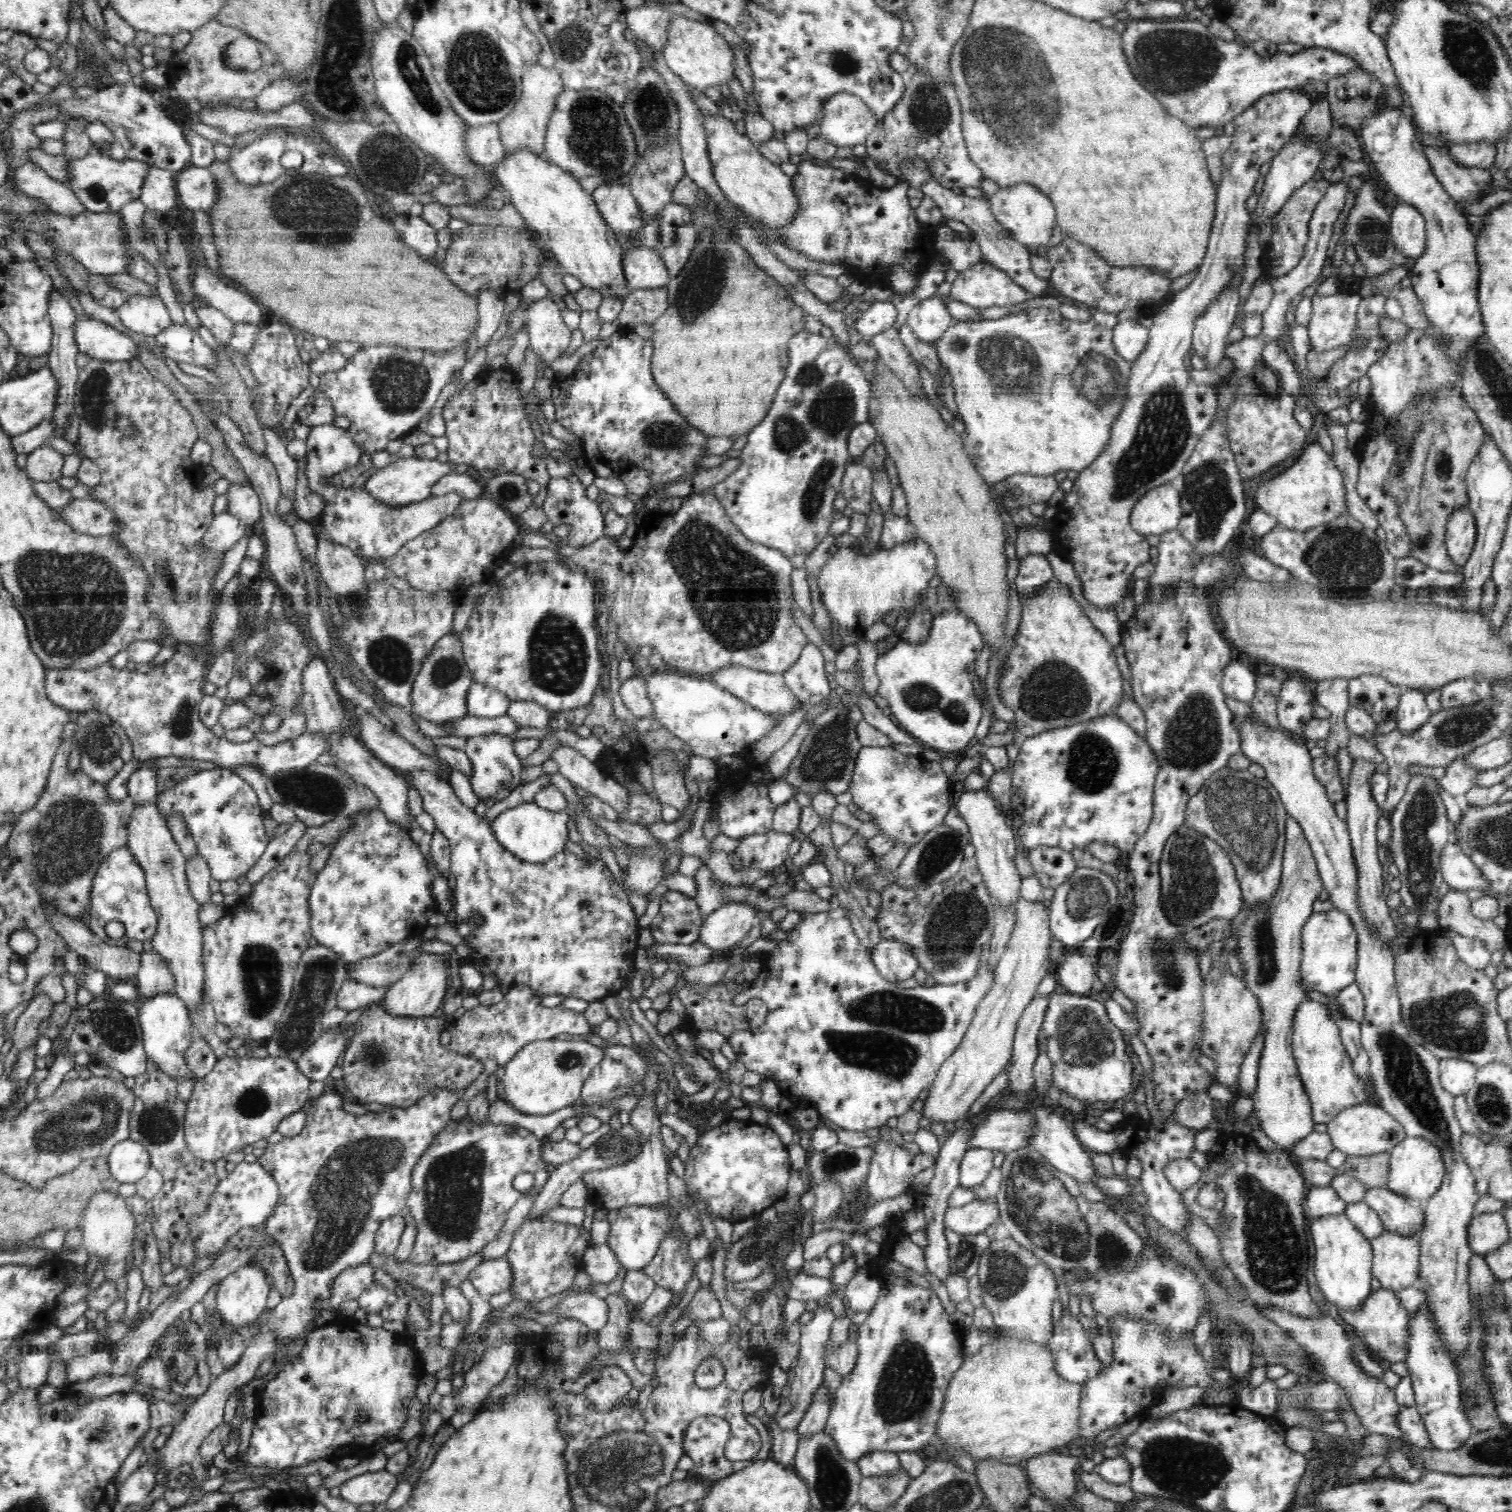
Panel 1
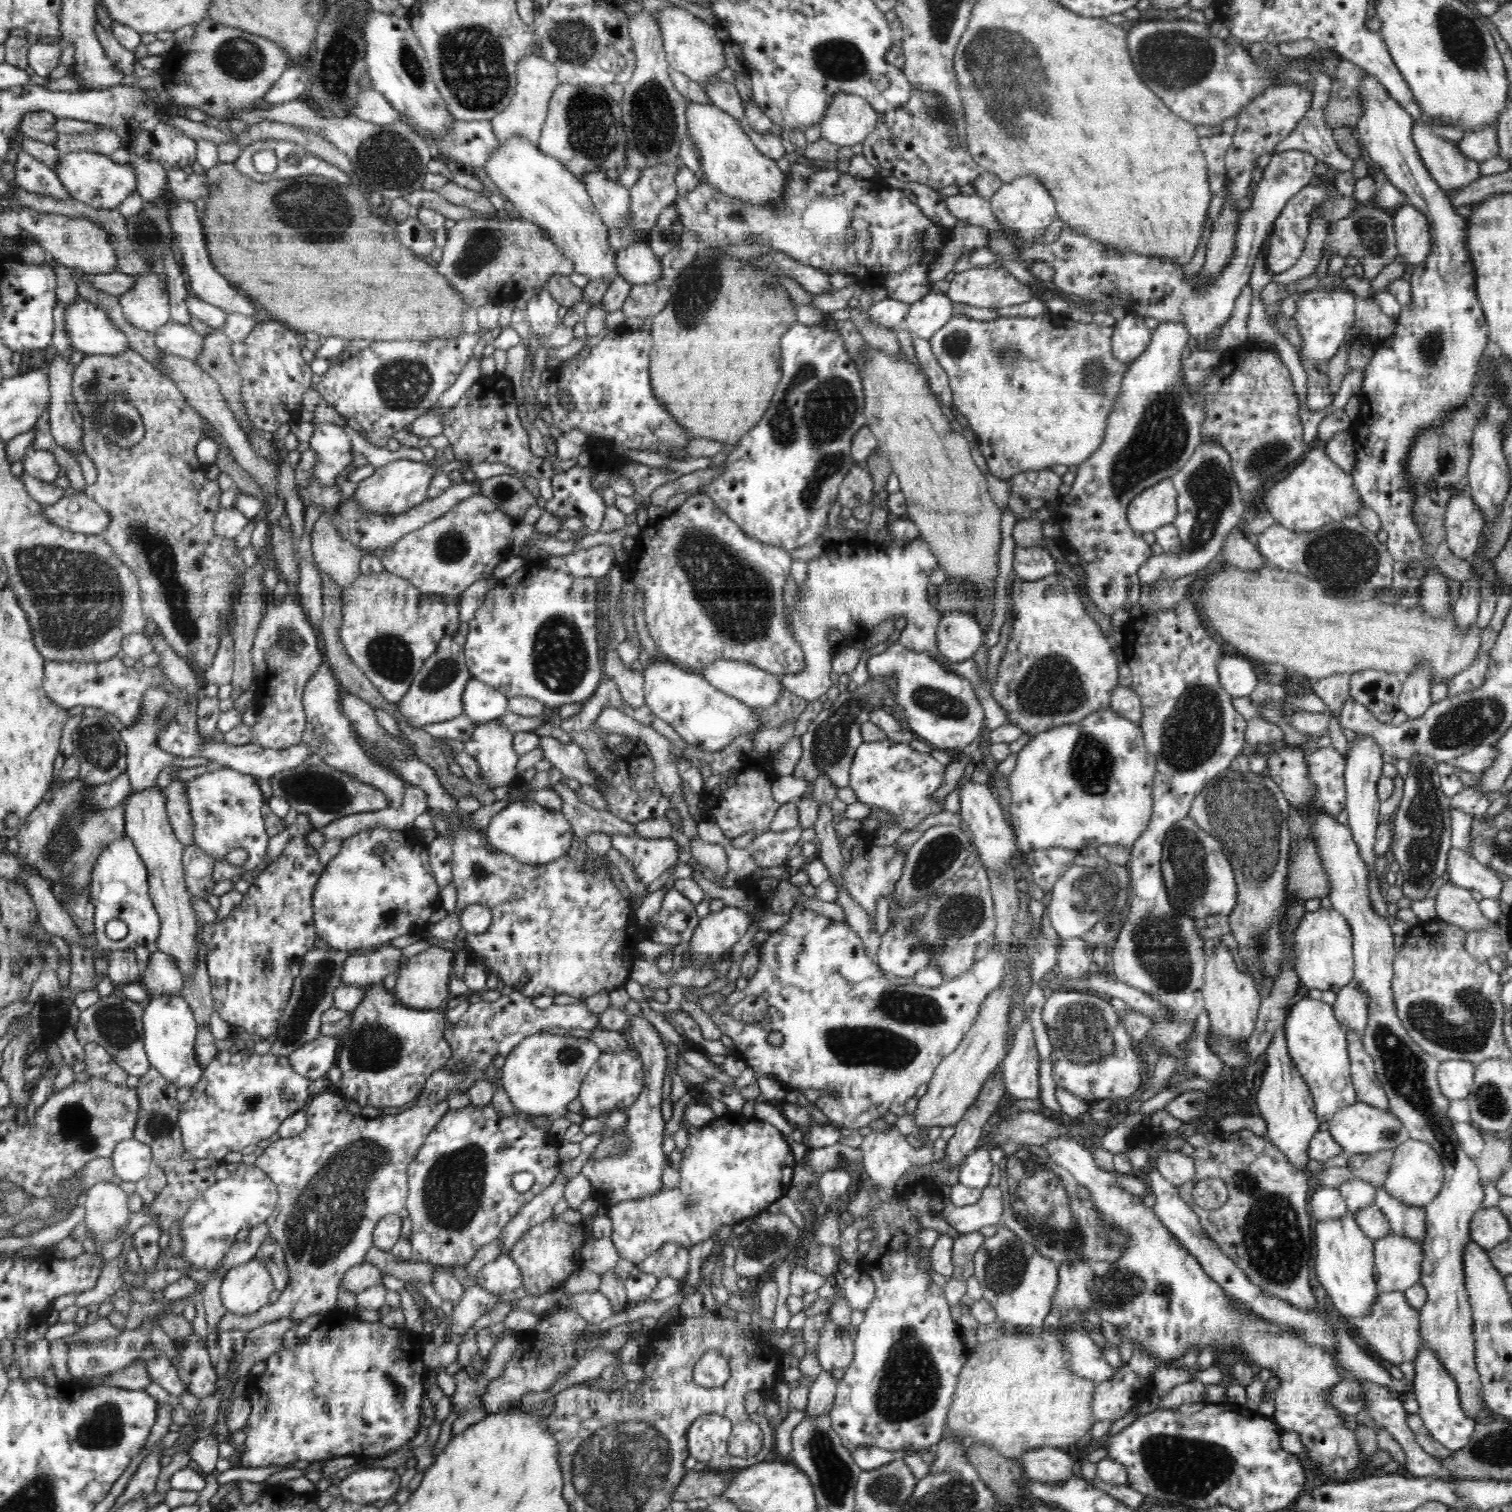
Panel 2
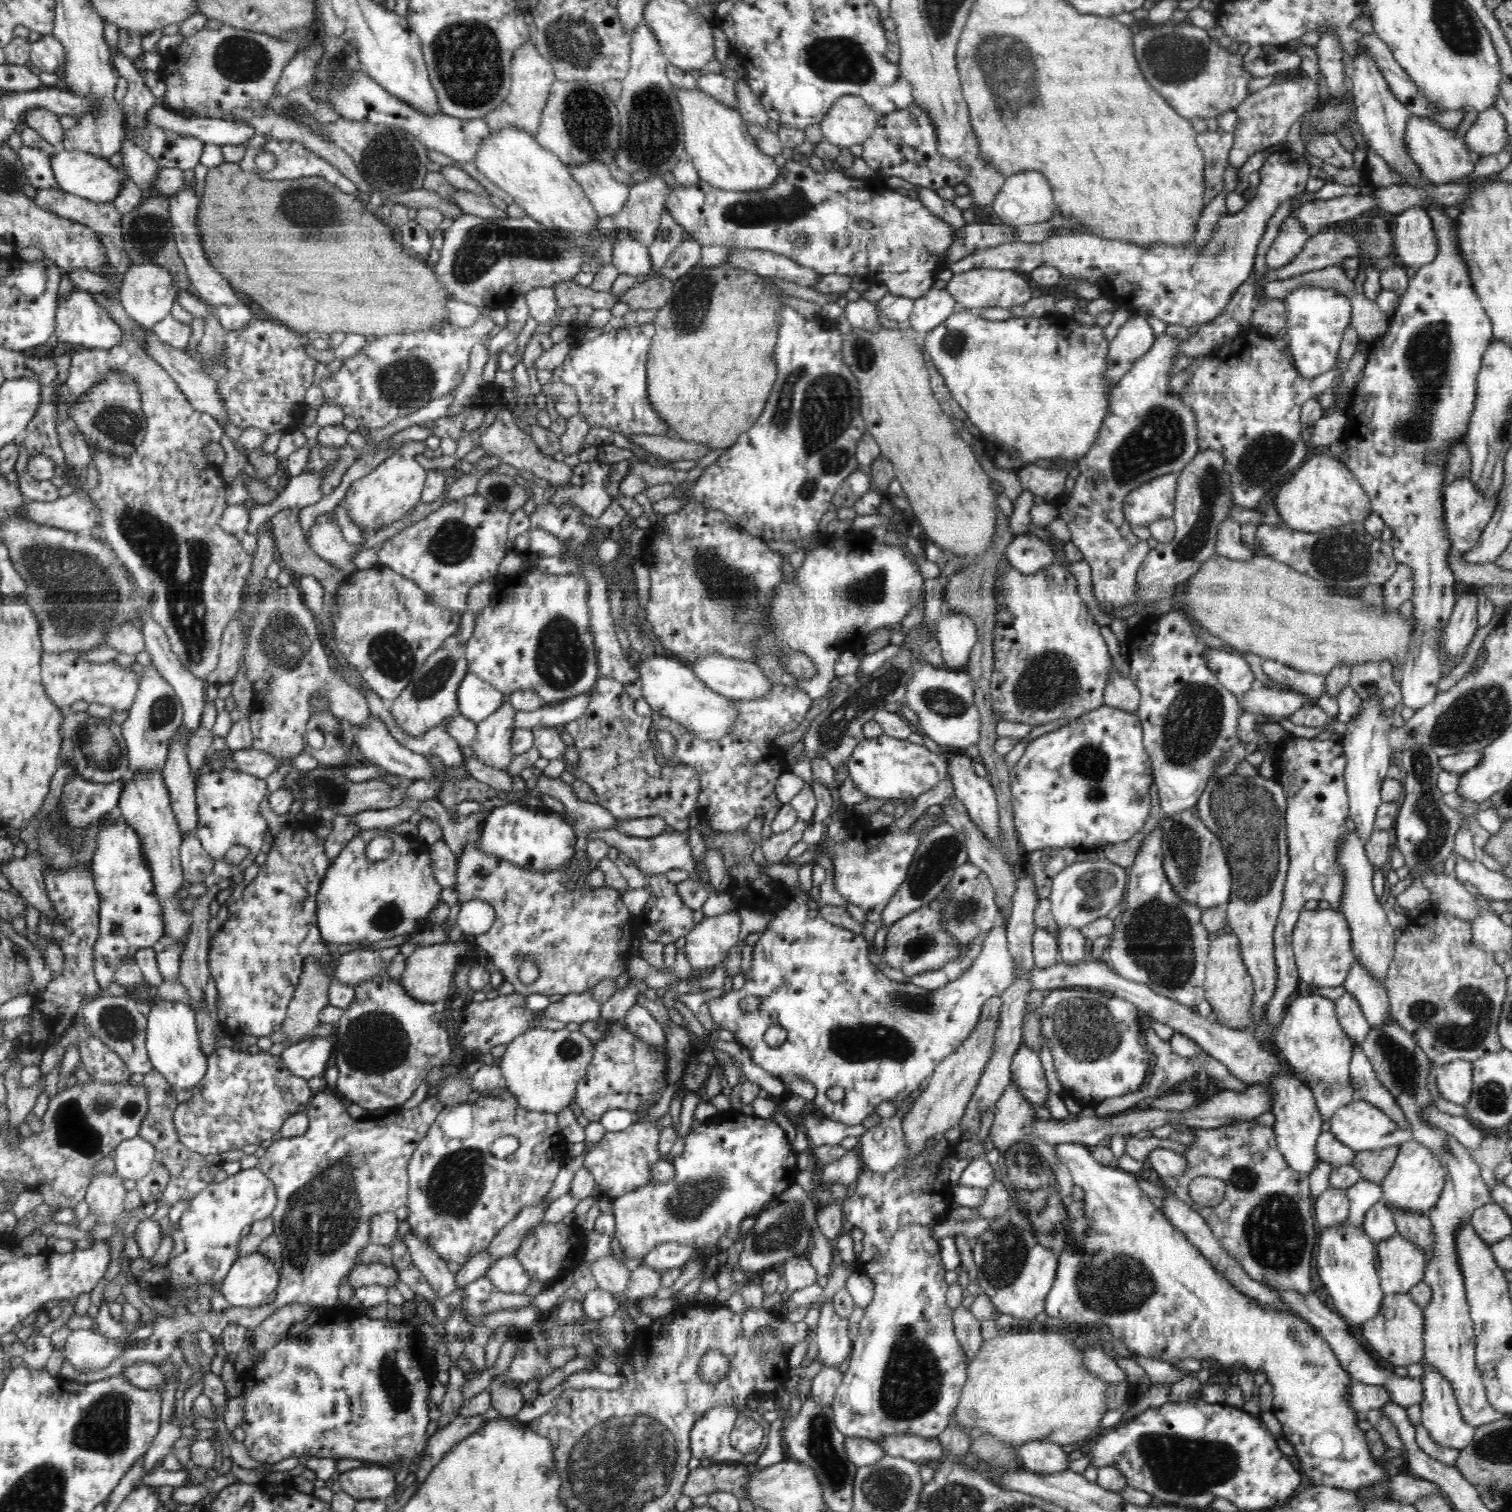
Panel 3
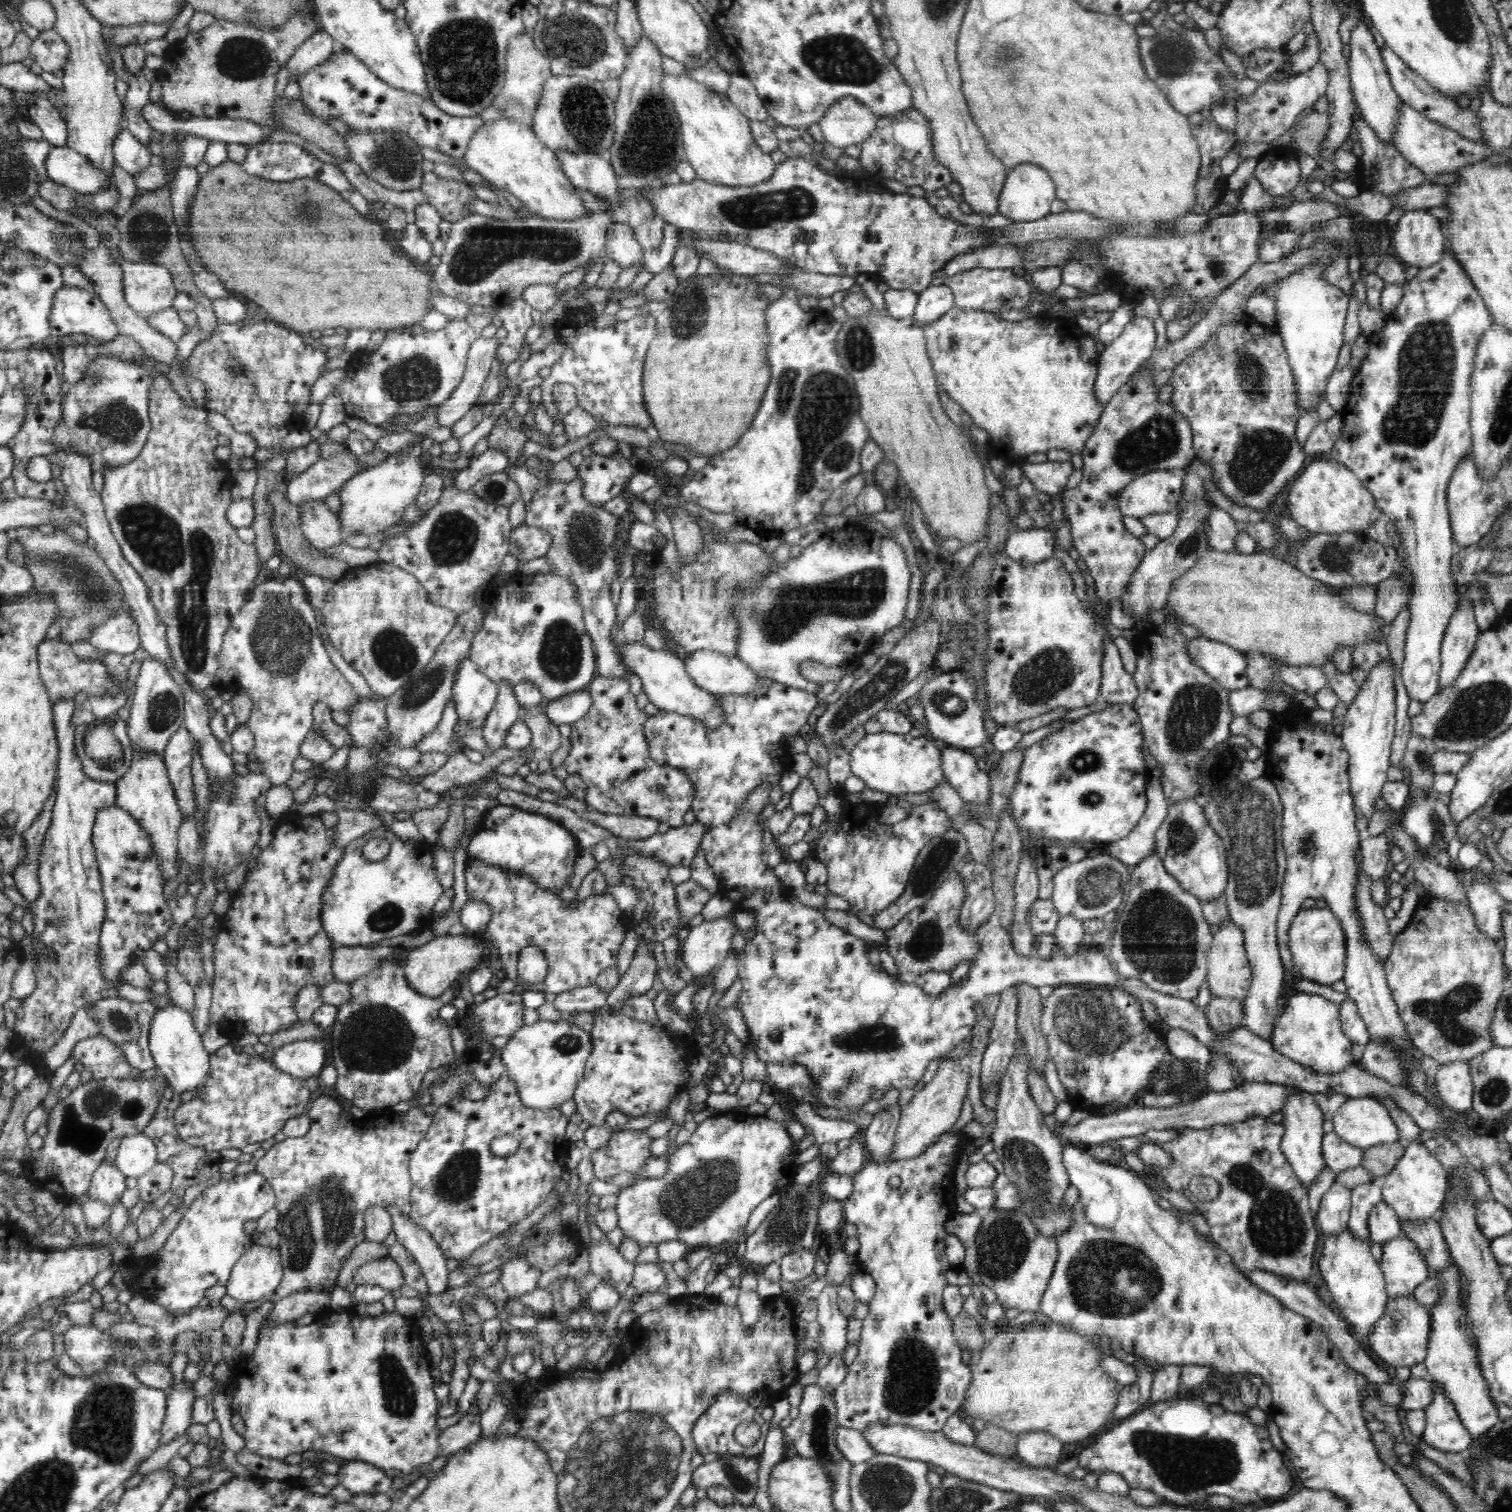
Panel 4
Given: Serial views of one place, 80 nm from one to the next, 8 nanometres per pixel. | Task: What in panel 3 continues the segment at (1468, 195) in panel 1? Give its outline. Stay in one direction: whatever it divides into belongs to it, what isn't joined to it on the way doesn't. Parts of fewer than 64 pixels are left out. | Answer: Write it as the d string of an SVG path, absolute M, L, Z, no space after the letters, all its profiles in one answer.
M1410 114L1410 120L1406 124L1404 143L1406 143L1410 159L1414 160L1416 166L1420 168L1422 176L1428 182L1435 184L1455 183L1456 180L1467 177L1476 168L1476 162L1480 160L1481 156L1469 149L1464 137L1458 137L1455 134L1456 129L1443 129L1426 117Z

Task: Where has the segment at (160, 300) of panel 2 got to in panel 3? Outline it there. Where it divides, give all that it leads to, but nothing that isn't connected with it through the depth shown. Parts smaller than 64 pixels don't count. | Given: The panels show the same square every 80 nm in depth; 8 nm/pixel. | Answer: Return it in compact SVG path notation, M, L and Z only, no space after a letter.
M133 264L130 271L123 275L118 298L121 300L126 314L136 324L144 329L153 329L157 322L164 320L164 316L168 316L170 308L174 304L177 295L172 282L173 277L170 272L158 264Z

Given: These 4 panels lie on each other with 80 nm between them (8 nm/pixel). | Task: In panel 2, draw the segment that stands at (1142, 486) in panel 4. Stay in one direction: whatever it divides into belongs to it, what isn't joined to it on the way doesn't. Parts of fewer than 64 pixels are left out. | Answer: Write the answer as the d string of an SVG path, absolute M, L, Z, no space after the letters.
M1171 479L1162 480L1146 488L1128 504L1126 516L1130 526L1142 534L1155 532L1164 524L1173 524L1178 514L1177 498Z

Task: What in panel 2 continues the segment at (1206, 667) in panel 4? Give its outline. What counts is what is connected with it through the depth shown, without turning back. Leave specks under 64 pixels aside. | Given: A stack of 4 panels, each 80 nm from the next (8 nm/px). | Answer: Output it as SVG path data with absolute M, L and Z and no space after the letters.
M1224 654L1224 658L1218 664L1222 689L1233 698L1250 697L1259 684L1259 679L1253 669L1252 663L1243 655Z

